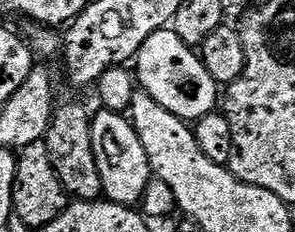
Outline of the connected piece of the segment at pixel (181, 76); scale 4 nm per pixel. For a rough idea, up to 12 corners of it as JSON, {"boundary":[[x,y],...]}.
{"boundary":[[162,29],[133,58],[142,92],[182,121],[216,112],[202,56]]}

